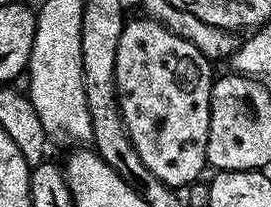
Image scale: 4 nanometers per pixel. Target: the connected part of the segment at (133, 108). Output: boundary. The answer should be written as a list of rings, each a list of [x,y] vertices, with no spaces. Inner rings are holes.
[[[140,18],[140,20],[128,19],[124,23],[121,42],[117,46],[117,62],[115,63],[115,91],[119,94],[121,114],[125,118],[125,126],[131,135],[133,146],[137,150],[137,154],[141,154],[141,162],[145,162],[145,166],[149,166],[151,173],[157,178],[161,178],[161,182],[165,182],[170,188],[176,190],[183,190],[186,184],[193,183],[202,174],[203,168],[208,167],[207,139],[209,138],[209,122],[211,121],[211,85],[213,83],[211,68],[213,68],[212,61],[203,56],[201,50],[197,50],[197,46],[193,46],[193,42],[173,34],[173,30],[161,26],[156,20],[146,18]]]

